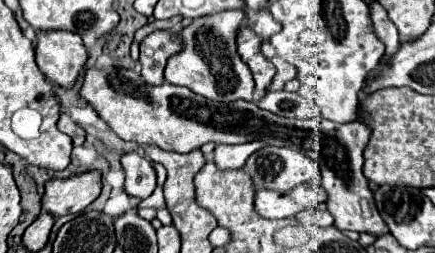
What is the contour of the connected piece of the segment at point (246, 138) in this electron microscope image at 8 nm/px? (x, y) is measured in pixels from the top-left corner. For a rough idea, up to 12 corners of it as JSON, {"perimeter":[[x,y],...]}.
{"perimeter":[[87,69],[83,99],[123,139],[295,149],[317,161],[339,231],[387,233],[363,177],[369,125]]}

